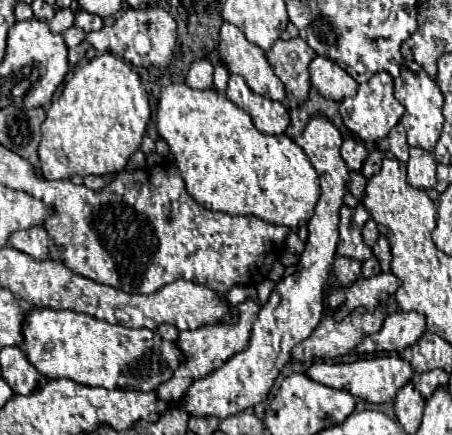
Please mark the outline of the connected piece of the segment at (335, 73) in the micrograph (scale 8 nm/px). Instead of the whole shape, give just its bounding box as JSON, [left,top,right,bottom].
[310,57,358,101]

